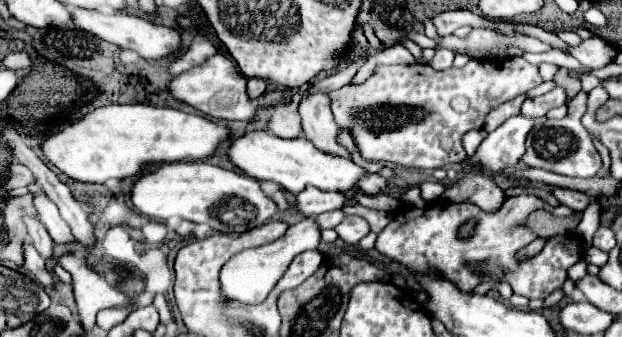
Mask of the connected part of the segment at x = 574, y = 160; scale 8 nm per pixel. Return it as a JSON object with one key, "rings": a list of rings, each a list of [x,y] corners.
{"rings":[[[580,92],[570,102],[568,114],[562,120],[546,120],[544,124],[532,128],[526,140],[526,154],[522,156],[522,162],[530,168],[542,168],[562,176],[580,176],[580,178],[596,176],[598,170],[602,168],[602,160],[592,144],[588,130],[580,122],[584,112],[586,112],[586,92]]]}

